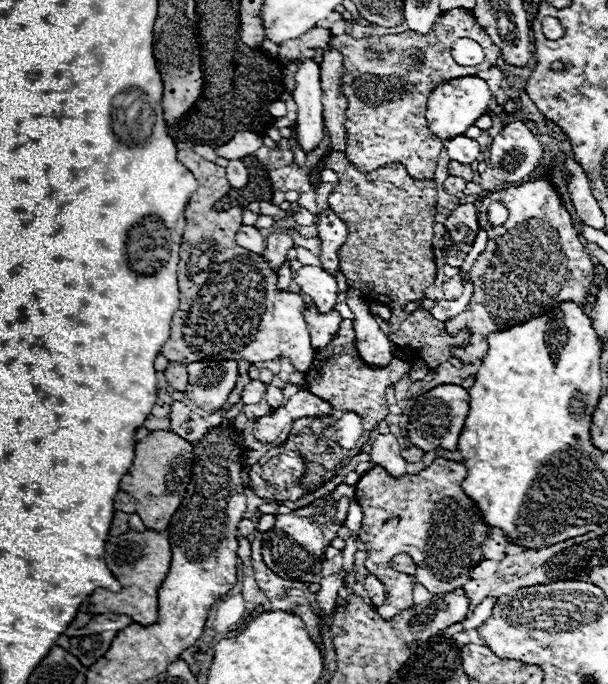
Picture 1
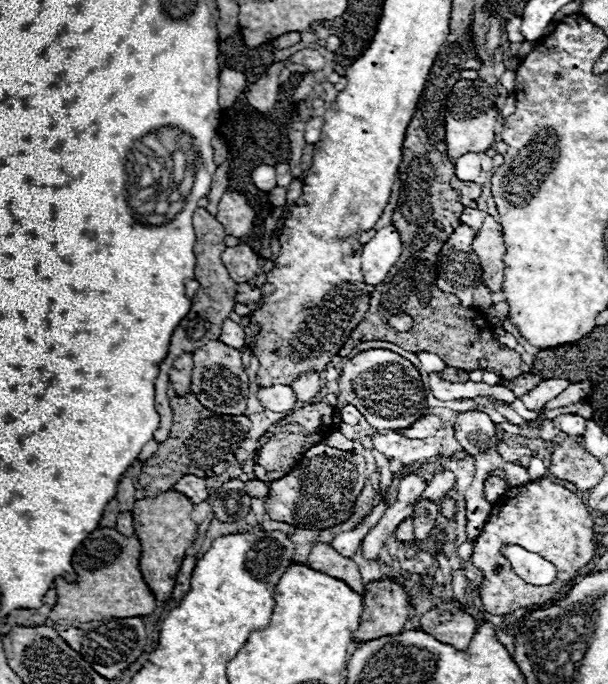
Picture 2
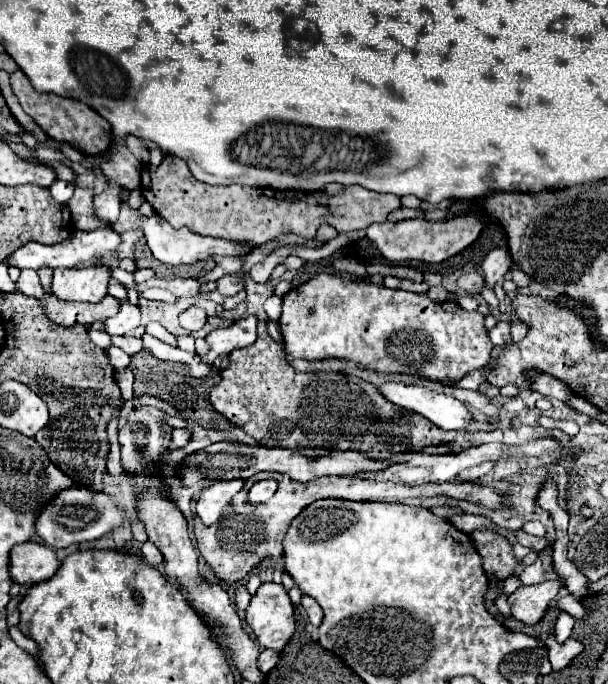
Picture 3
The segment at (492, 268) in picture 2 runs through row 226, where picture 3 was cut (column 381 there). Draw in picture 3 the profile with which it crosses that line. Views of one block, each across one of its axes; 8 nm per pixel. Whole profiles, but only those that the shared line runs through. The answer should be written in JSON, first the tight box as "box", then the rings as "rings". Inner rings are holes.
{"box":[194,476,508,582],"rings":[[[280,476],[276,494],[262,504],[240,504],[224,518],[220,518],[212,526],[200,524],[200,518],[194,520],[196,524],[196,540],[198,550],[204,556],[206,564],[212,568],[216,580],[220,582],[240,582],[246,578],[264,558],[280,558],[282,556],[282,540],[290,526],[290,522],[312,502],[322,498],[342,498],[342,500],[356,500],[356,502],[398,502],[404,498],[428,498],[428,496],[450,496],[454,500],[468,500],[474,504],[482,504],[490,510],[504,510],[508,508],[506,496],[502,496],[492,486],[482,486],[474,482],[444,482],[444,484],[394,484],[394,482],[374,482],[350,476],[322,476],[310,482],[294,482],[288,476]]]}

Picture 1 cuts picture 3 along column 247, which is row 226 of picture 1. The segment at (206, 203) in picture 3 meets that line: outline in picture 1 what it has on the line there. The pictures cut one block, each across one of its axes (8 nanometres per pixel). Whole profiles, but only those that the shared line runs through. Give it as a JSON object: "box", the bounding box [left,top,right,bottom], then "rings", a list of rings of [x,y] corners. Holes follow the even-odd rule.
{"box":[162,148,312,372],"rings":[[[178,148],[176,158],[194,174],[198,180],[198,190],[192,194],[186,206],[186,230],[180,242],[180,272],[178,272],[178,288],[180,288],[180,306],[172,318],[172,334],[168,342],[162,346],[162,354],[170,362],[204,362],[204,360],[248,360],[252,364],[266,362],[274,358],[288,358],[296,372],[306,372],[312,366],[312,344],[308,334],[308,324],[302,316],[304,300],[296,292],[278,290],[276,280],[278,274],[264,262],[262,256],[242,248],[236,244],[236,230],[242,226],[242,208],[234,208],[230,212],[214,210],[214,204],[230,192],[230,184],[226,178],[226,170],[208,162],[194,154],[194,150]]]}

